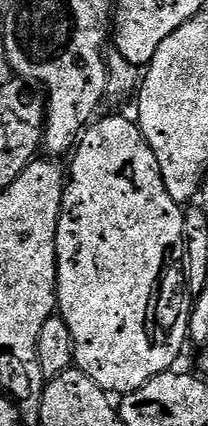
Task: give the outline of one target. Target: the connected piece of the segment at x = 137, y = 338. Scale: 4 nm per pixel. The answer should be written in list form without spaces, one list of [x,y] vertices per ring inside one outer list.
[[[108,115],[105,119],[97,118],[95,122],[84,128],[74,150],[71,152],[72,164],[66,167],[64,196],[58,217],[56,230],[56,305],[58,314],[66,321],[70,329],[70,337],[74,345],[72,354],[75,366],[86,377],[90,377],[102,390],[123,397],[131,391],[142,389],[154,377],[173,370],[177,366],[176,358],[180,355],[184,343],[188,339],[188,317],[190,314],[190,296],[184,286],[184,213],[185,208],[166,193],[166,185],[162,181],[162,173],[158,169],[158,157],[154,157],[154,149],[144,140],[144,134],[135,122],[132,123],[124,115]]]

